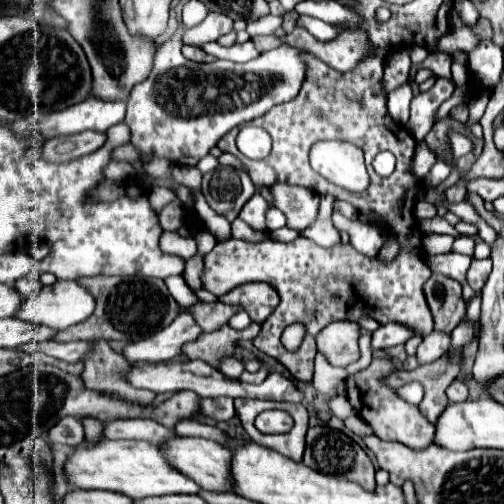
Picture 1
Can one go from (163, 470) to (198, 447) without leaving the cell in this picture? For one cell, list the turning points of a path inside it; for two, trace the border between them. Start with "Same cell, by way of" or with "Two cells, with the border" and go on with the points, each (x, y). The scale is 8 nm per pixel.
Two cells, with the border (161, 445), (166, 451), (167, 457), (170, 458), (171, 463), (178, 470), (183, 471), (185, 475), (193, 478), (194, 482), (197, 482), (203, 489)

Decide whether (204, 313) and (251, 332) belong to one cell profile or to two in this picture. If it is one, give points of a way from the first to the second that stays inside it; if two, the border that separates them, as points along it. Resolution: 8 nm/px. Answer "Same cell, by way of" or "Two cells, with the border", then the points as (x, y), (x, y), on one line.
Two cells, with the border (203, 333), (215, 332), (216, 330), (220, 330), (222, 326), (228, 325)

